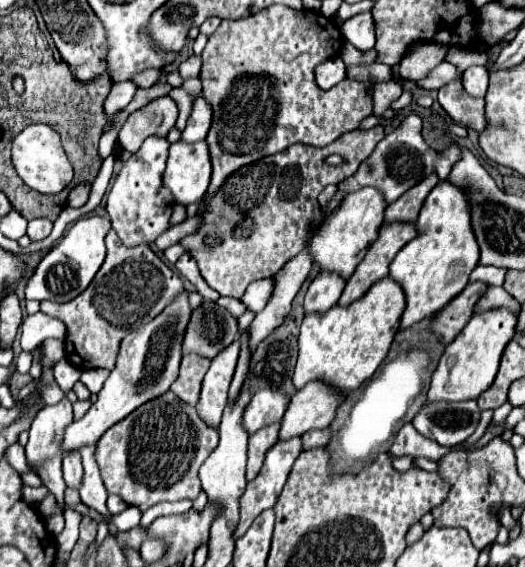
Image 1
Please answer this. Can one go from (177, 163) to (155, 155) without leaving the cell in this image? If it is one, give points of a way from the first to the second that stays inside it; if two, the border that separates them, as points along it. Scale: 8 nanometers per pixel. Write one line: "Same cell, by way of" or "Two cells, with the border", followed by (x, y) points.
Two cells, with the border (170, 145), (167, 164), (162, 176), (162, 182), (163, 185), (171, 192), (174, 203)

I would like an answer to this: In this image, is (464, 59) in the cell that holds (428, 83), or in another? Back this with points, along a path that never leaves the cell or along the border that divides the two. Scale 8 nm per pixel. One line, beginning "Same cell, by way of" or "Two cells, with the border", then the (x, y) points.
Two cells, with the border (444, 61), (447, 61), (448, 63), (455, 65), (458, 68), (459, 72), (461, 73), (461, 75), (463, 75)

